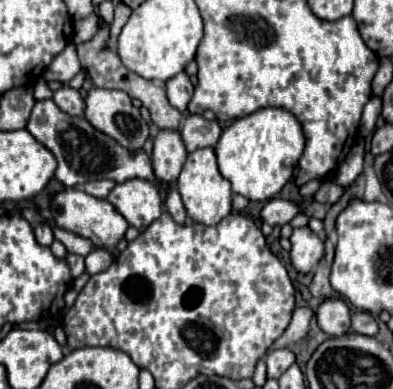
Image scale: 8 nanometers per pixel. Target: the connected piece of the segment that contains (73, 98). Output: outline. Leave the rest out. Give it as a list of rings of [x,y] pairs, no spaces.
[[[64,86],[62,90],[56,90],[52,100],[58,104],[60,110],[64,110],[66,114],[70,116],[78,116],[82,118],[84,116],[84,110],[86,110],[86,104],[84,104],[84,98],[80,96],[78,90],[72,90],[68,86]]]

